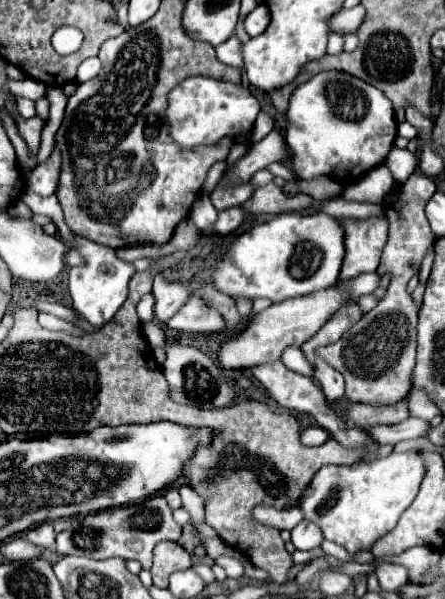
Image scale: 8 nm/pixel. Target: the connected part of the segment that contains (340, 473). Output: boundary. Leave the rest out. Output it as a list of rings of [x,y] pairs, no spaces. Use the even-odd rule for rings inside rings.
[[[420,450],[390,452],[384,458],[356,462],[352,466],[322,466],[300,498],[304,518],[318,524],[324,538],[344,546],[350,554],[370,550],[376,540],[386,536],[400,514],[412,504],[424,476]]]

